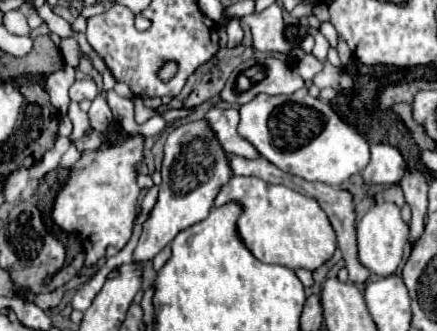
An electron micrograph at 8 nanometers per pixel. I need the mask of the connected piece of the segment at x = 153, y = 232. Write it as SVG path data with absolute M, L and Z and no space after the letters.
M203 120L183 124L167 136L161 174L163 182L159 186L159 200L149 220L143 224L143 234L133 252L133 264L141 268L151 262L153 256L163 246L167 246L173 236L177 236L177 232L193 226L195 222L201 222L209 214L221 184L231 178L229 164L225 164L225 152Z

